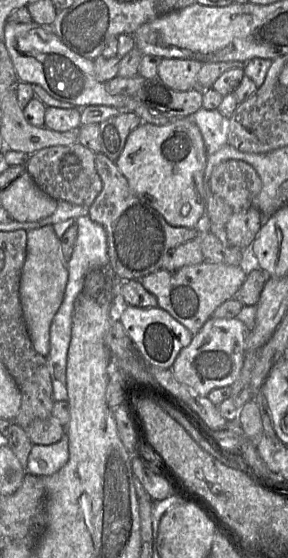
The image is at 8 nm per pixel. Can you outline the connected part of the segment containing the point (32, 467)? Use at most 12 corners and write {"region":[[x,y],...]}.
{"region":[[66,434],[51,445],[33,444],[26,473],[57,473],[67,463]]}

